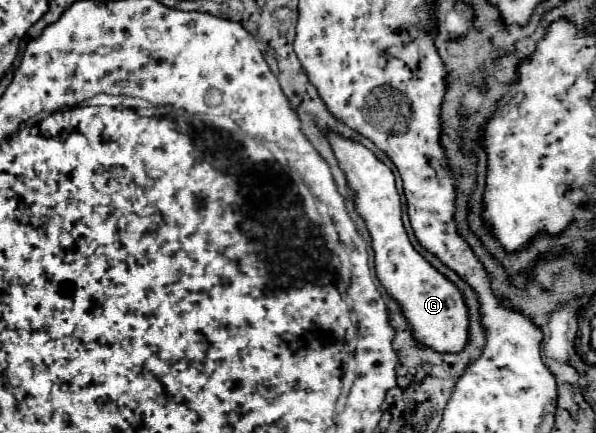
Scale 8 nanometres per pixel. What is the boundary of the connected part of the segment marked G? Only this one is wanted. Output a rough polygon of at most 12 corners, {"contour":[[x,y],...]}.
{"contour":[[325,130],[413,338],[469,344],[459,288],[409,242],[393,172]]}

